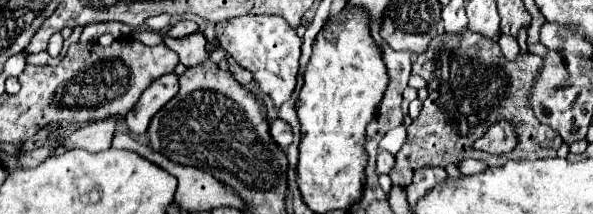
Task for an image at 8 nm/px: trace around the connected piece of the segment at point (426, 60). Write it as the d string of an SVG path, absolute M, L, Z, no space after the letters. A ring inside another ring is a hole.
M464 29L460 35L438 33L428 49L416 55L412 63L412 73L426 79L430 95L422 105L420 117L406 129L406 143L396 153L396 165L390 171L392 183L406 187L412 173L424 165L448 165L466 157L484 161L484 153L472 149L472 143L480 139L496 119L510 119L516 123L518 145L512 151L514 159L556 157L562 139L558 139L556 131L542 127L526 103L526 91L538 63L542 63L542 59L528 51L508 61L502 55L498 39L482 37L470 29ZM492 101L498 101L498 105L492 105Z

